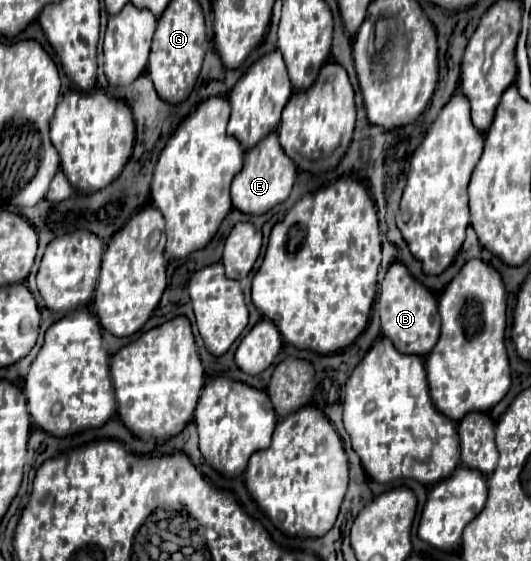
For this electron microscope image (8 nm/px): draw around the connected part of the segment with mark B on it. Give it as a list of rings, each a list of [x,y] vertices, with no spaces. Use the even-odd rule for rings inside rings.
[[[393,262],[381,282],[381,292],[377,298],[377,308],[381,314],[381,334],[387,336],[395,348],[403,354],[427,356],[439,338],[439,312],[433,292],[421,286],[407,270],[403,262]]]

